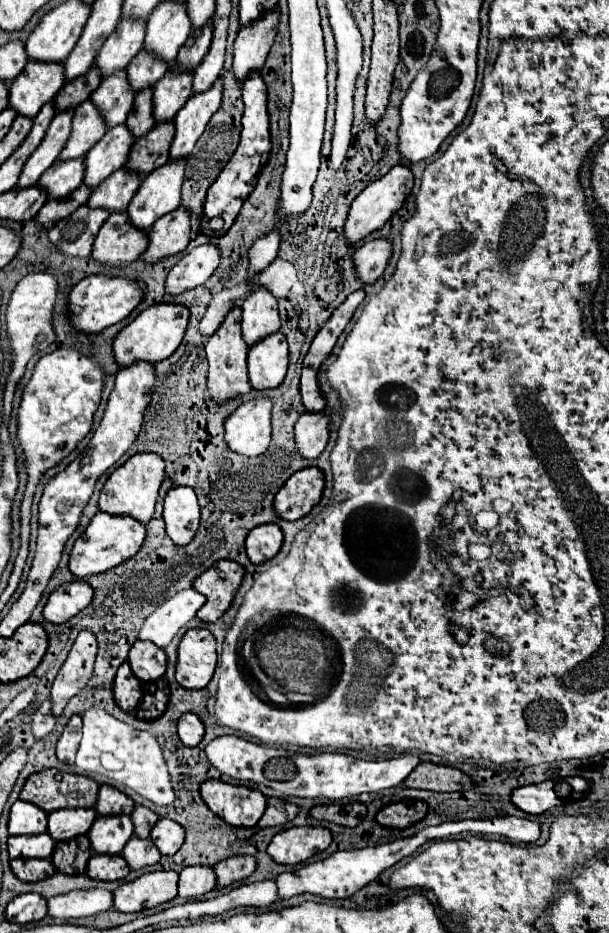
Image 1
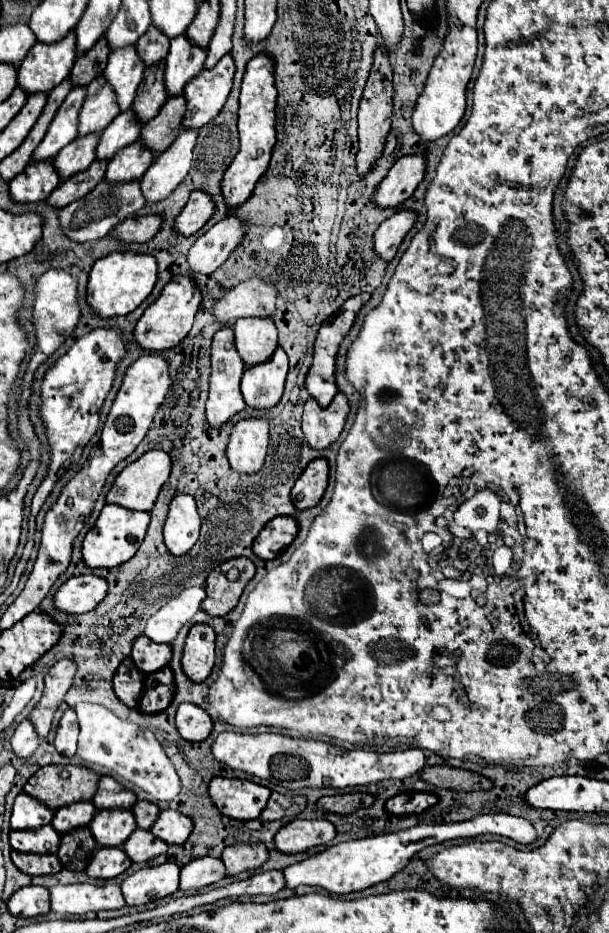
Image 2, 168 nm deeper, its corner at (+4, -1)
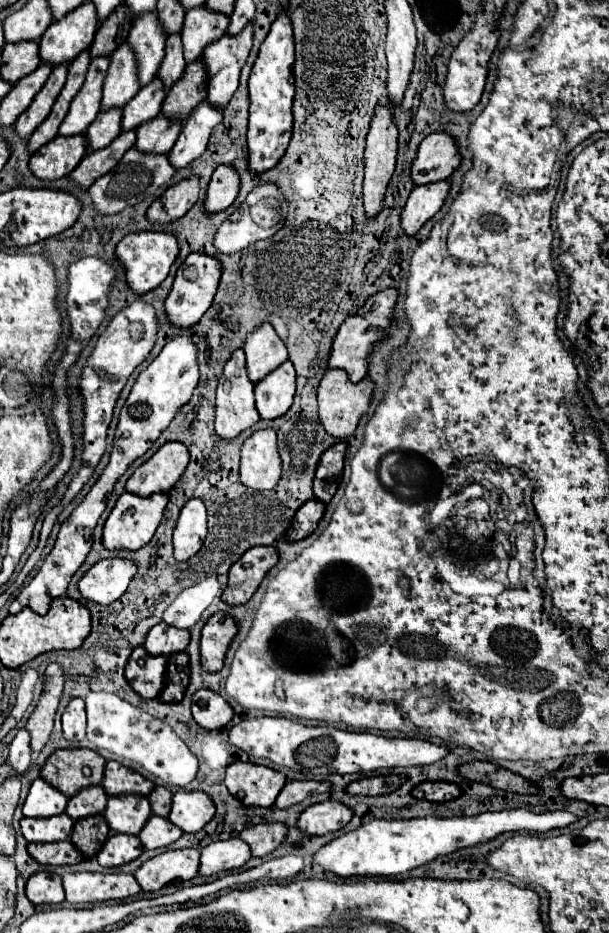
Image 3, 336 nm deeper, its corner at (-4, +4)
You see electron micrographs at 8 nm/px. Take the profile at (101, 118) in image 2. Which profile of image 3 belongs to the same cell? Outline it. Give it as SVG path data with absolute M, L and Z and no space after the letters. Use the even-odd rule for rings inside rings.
M124 42L118 50L110 56L110 66L106 72L104 88L102 88L102 110L124 108L128 100L140 90L138 76L136 76L136 62L134 52Z

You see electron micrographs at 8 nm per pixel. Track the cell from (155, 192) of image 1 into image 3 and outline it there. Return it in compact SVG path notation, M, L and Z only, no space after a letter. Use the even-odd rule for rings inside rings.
M202 102L194 114L186 120L174 148L168 152L168 160L176 170L186 168L206 150L210 132L222 122L222 110Z

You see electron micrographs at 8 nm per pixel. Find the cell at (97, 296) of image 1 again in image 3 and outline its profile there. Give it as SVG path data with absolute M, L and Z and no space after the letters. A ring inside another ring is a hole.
M136 232L128 234L118 242L116 246L116 258L126 270L126 284L134 294L146 294L154 288L158 288L164 278L170 272L170 266L174 264L178 256L178 242L172 234L162 234L162 232Z

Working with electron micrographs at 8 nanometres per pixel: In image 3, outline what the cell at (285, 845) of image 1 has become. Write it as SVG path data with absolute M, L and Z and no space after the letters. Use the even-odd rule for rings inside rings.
M320 802L306 808L298 818L298 830L304 834L322 836L344 828L352 818L352 810L340 802Z

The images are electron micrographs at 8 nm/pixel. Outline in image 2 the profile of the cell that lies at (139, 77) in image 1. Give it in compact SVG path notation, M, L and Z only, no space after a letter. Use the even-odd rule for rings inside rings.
M150 25L148 31L142 35L142 39L138 39L138 43L136 43L138 55L142 57L146 67L150 63L162 61L168 55L168 47L170 47L170 39L154 25Z

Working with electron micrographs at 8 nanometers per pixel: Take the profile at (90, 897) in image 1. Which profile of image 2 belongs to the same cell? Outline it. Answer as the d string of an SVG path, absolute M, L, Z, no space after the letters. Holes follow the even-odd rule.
M112 883L54 885L50 887L50 899L52 899L52 911L62 915L86 915L90 911L98 913L102 909L120 909L126 905L120 885Z

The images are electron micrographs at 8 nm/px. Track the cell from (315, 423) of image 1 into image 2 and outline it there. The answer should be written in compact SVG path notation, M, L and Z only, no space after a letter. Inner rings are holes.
M338 393L326 409L320 407L318 401L310 397L304 403L304 417L302 417L302 431L310 447L324 449L332 445L340 437L348 413L350 405L344 393Z

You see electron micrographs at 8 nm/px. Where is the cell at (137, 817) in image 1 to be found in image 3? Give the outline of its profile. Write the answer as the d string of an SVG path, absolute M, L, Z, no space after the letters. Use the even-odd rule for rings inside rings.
M156 786L148 794L148 800L150 800L150 806L152 806L152 814L156 814L156 816L168 816L170 804L172 804L172 792L170 790L166 790L162 786Z

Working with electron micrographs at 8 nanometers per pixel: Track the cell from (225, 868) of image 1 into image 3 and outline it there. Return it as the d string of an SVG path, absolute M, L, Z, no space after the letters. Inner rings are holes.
M256 824L252 828L242 830L240 838L250 846L254 858L264 858L274 852L286 836L284 824Z

